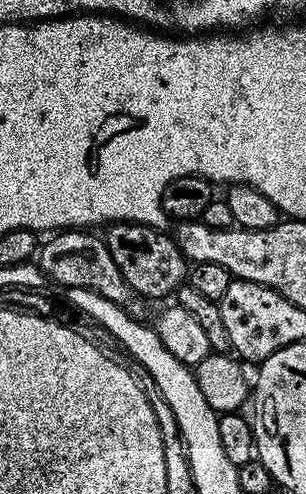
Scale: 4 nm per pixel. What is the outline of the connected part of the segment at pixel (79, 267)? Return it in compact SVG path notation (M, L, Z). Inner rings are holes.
M68 228L51 235L49 237L51 239L45 245L43 243L37 251L37 266L51 283L56 282L60 288L76 287L98 291L100 295L122 307L132 318L145 321L147 319L145 299L134 292L126 284L126 280L122 280L118 264L115 263L114 256L110 255L103 237L94 234L96 233L82 228Z

